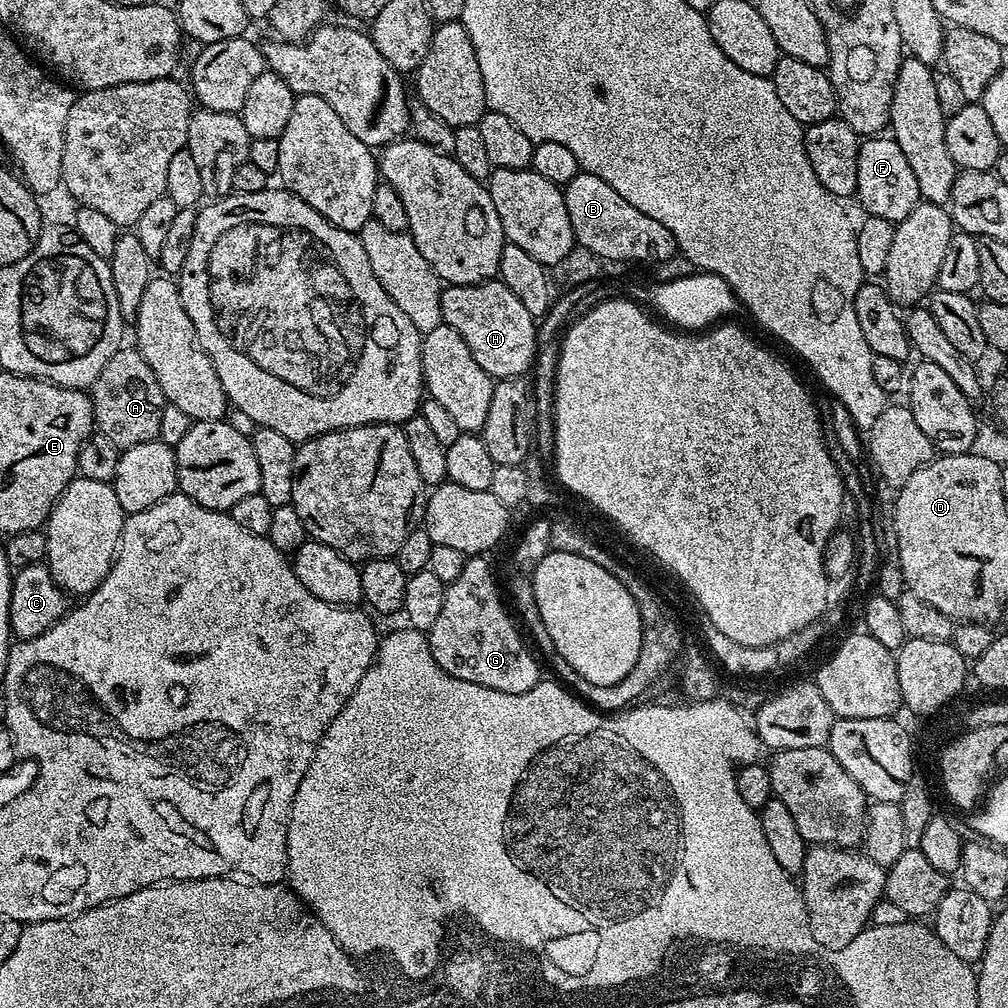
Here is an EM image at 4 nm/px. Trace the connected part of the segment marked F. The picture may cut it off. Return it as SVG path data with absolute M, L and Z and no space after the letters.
M881 134L861 139L858 150L858 182L855 199L860 200L863 210L869 216L886 218L899 222L921 203L918 182L914 178L914 170L910 170L910 162L906 162L906 154L902 154L902 146L893 140L891 135Z

